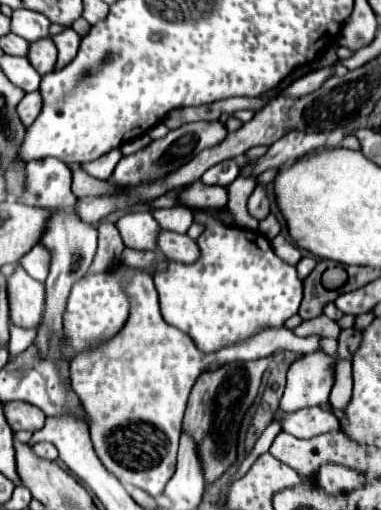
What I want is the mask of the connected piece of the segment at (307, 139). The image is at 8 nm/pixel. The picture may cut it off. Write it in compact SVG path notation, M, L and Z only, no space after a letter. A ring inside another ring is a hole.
M289 132L287 136L283 136L281 140L271 144L265 156L245 164L239 174L241 176L259 176L261 172L265 172L269 168L281 168L281 164L285 164L289 160L297 160L303 154L325 146L325 140L327 140L327 132L325 134Z

